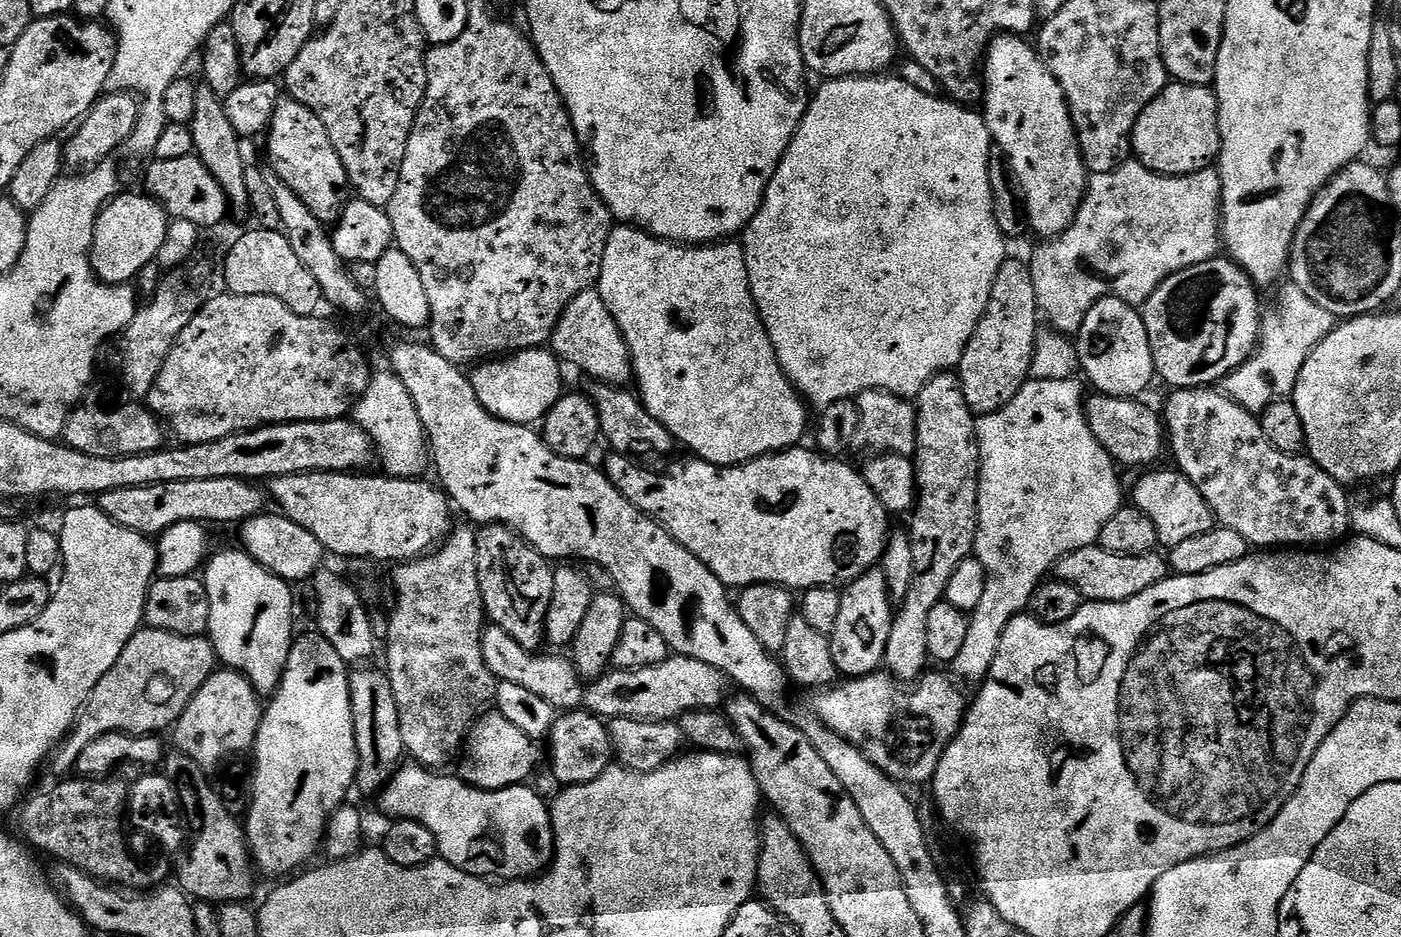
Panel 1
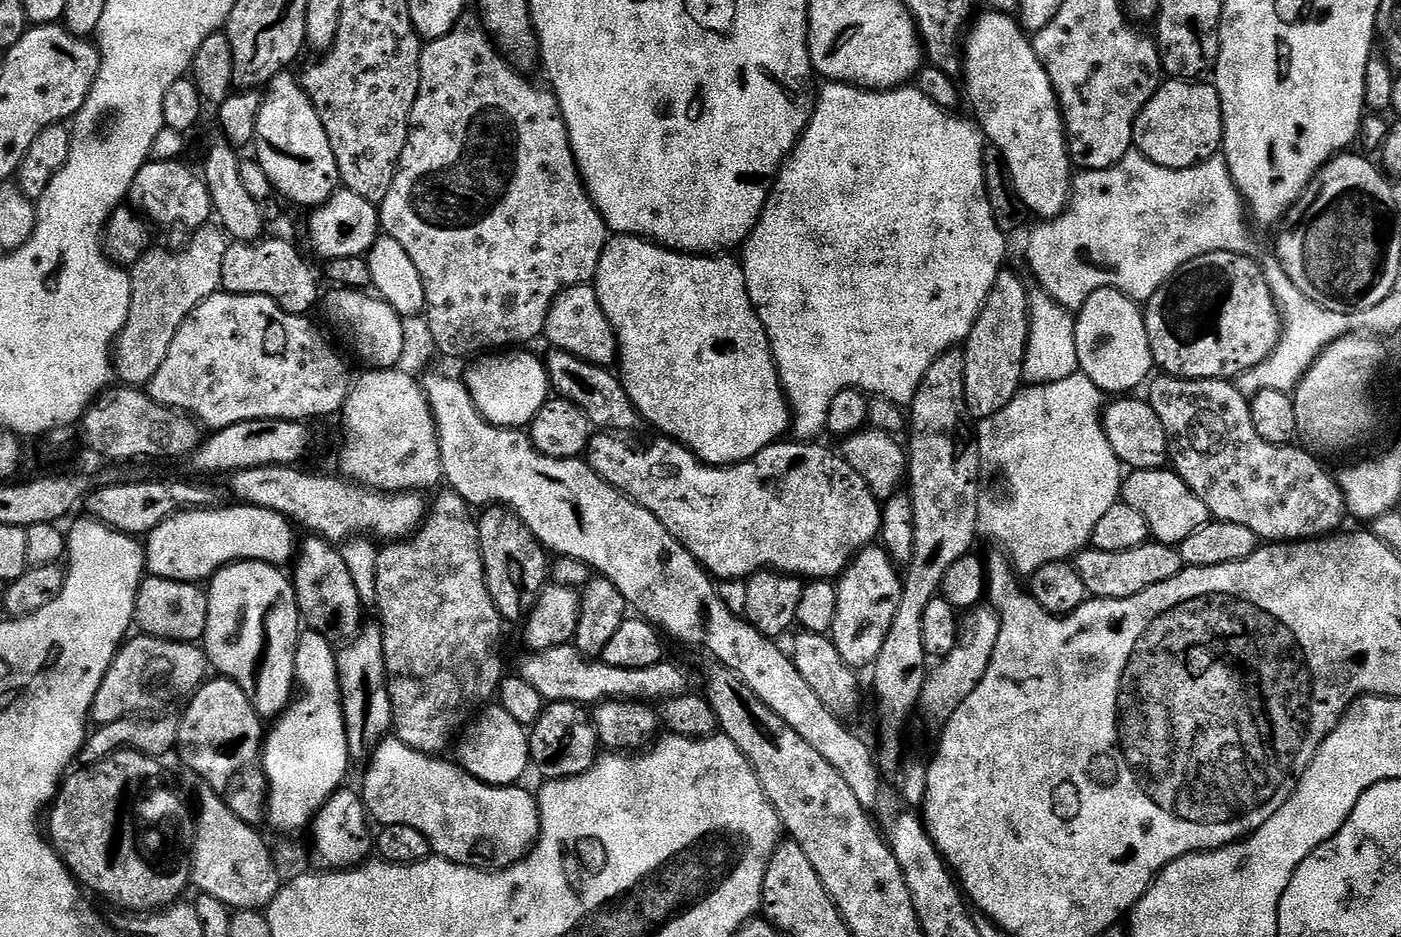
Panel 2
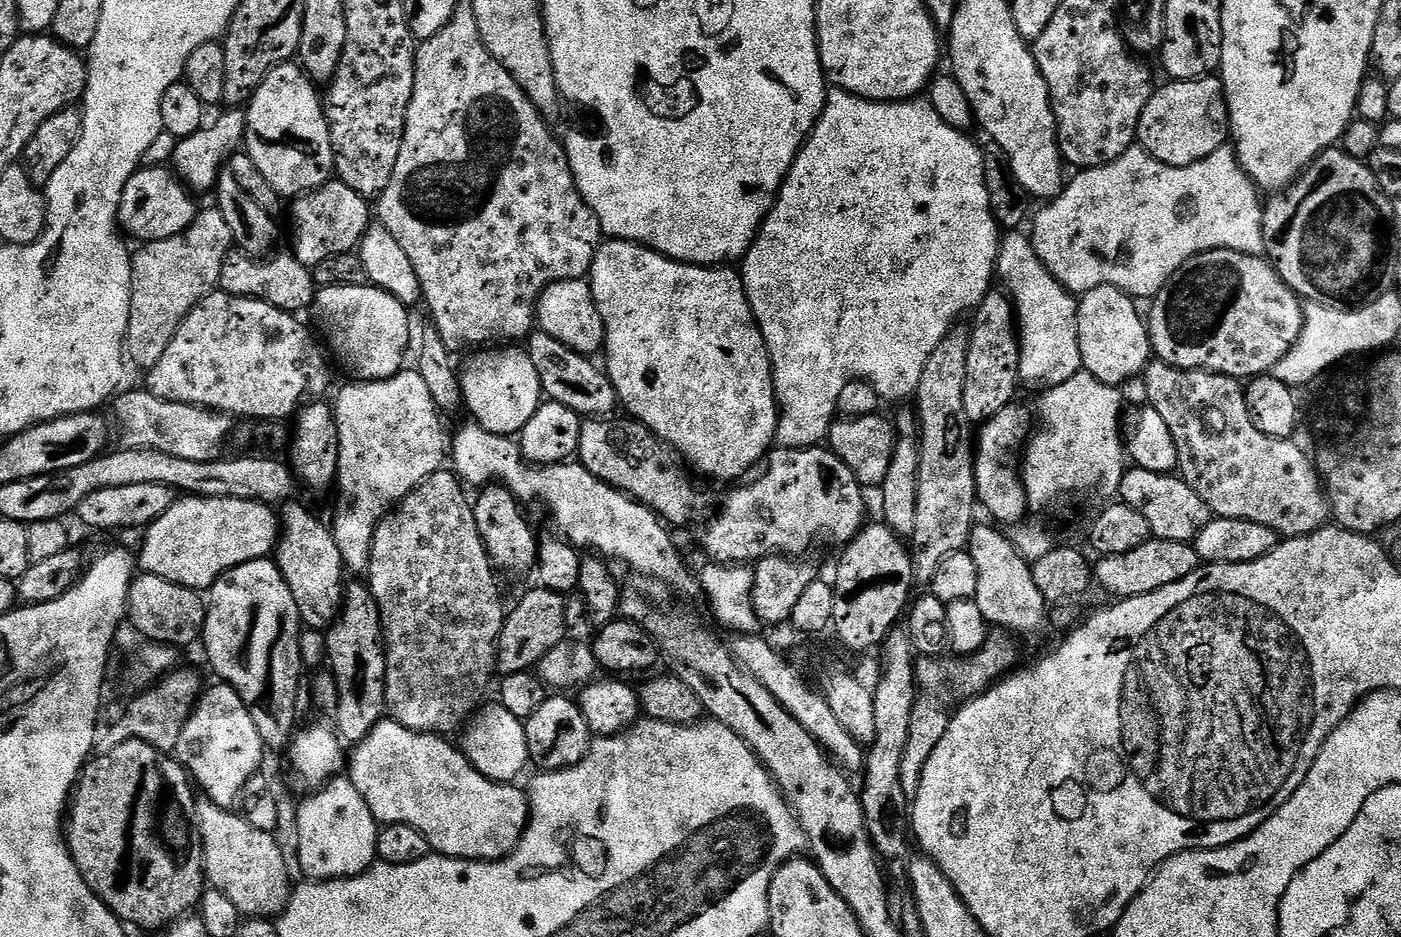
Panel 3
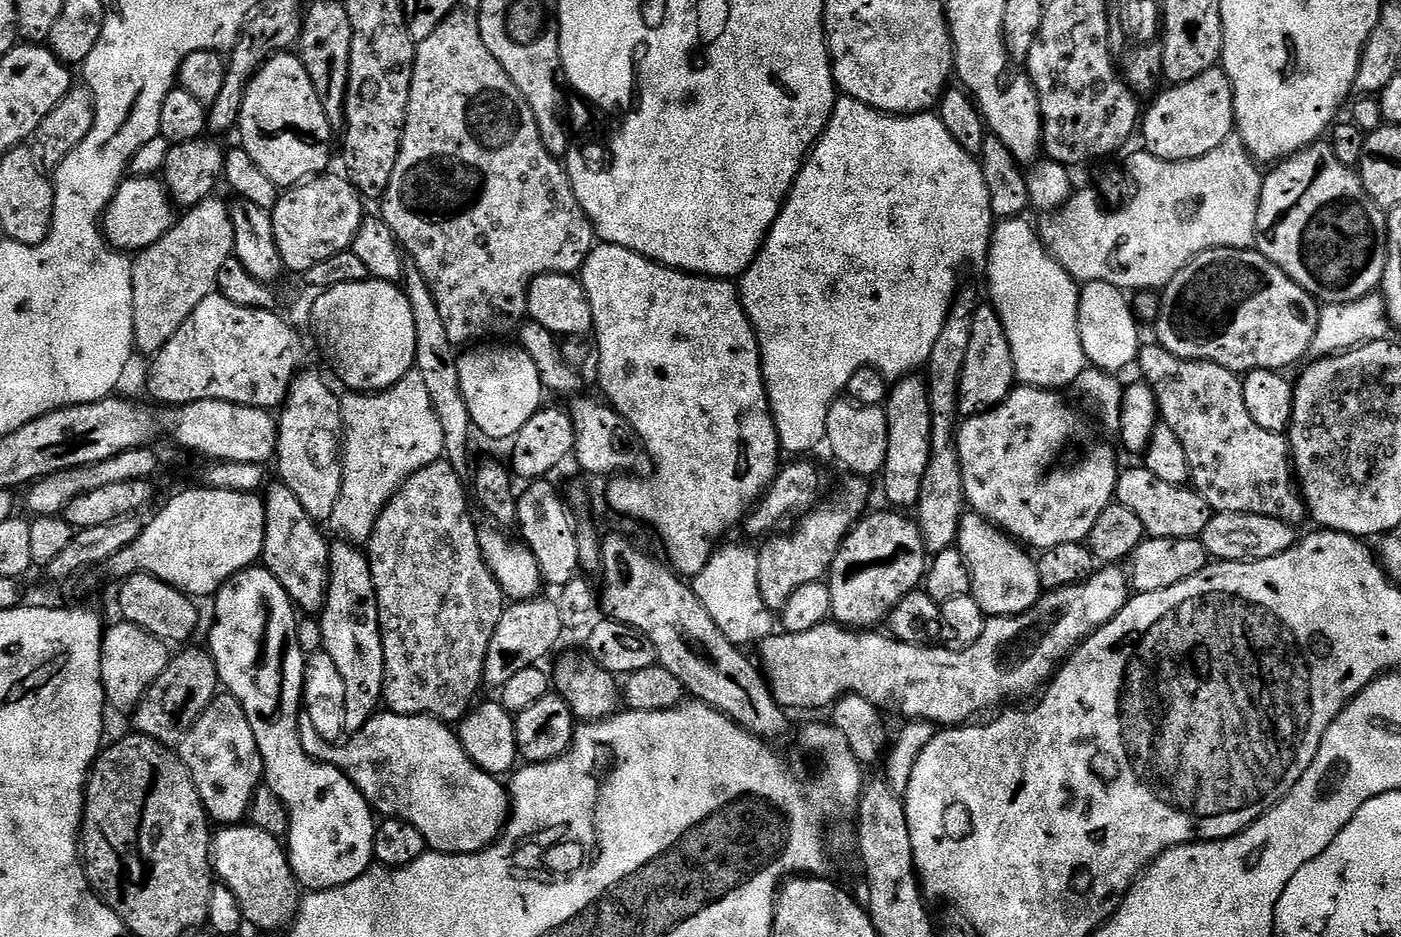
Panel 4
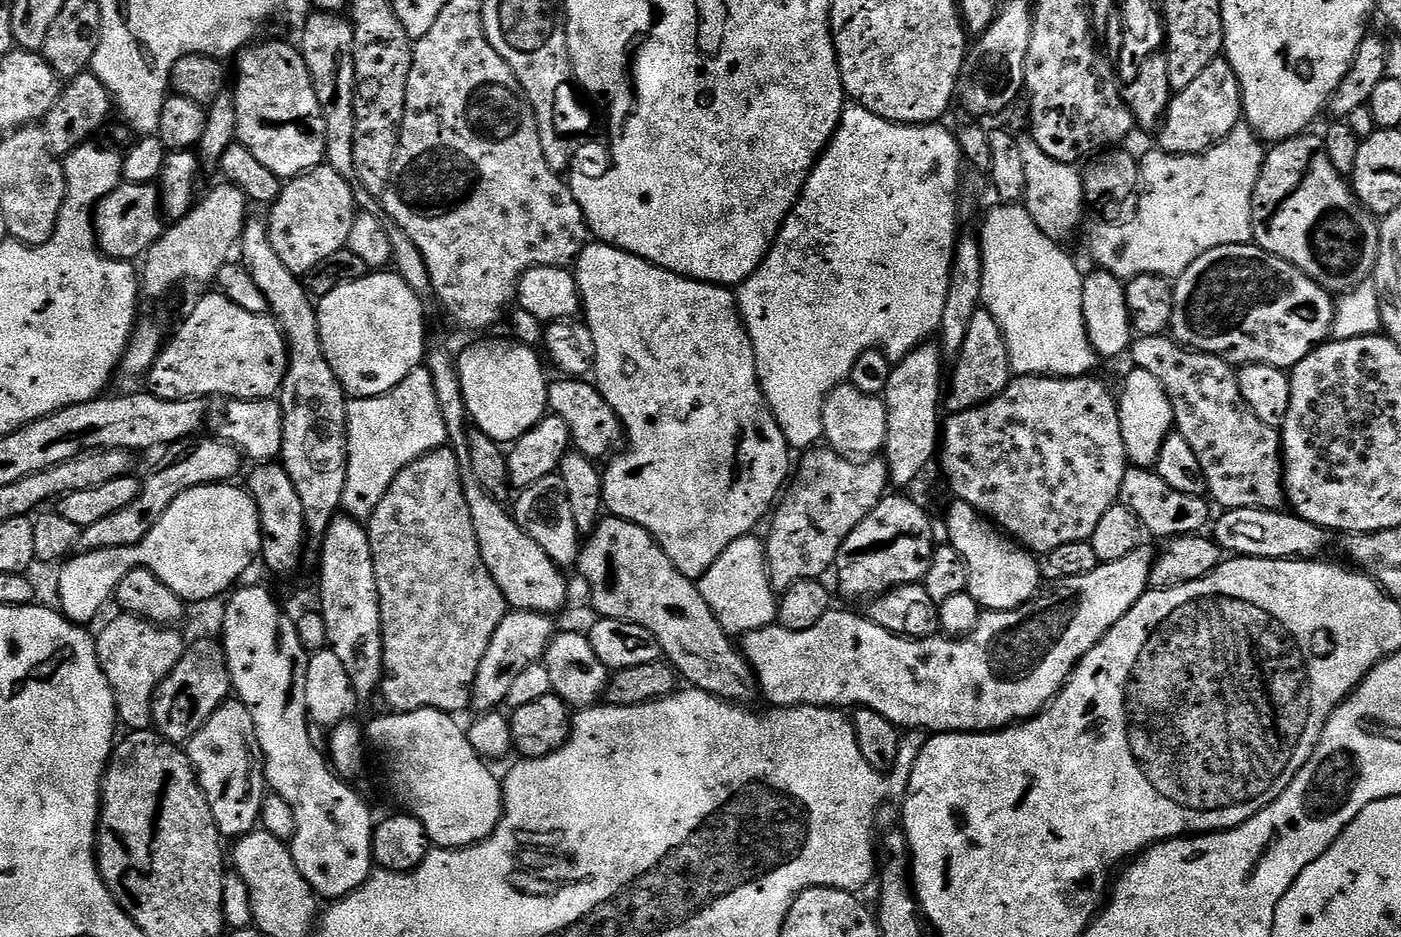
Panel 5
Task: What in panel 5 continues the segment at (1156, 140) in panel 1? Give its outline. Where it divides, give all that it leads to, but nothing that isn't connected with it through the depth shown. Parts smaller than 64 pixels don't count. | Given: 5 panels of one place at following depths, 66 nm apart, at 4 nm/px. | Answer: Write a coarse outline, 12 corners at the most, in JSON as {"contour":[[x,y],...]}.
{"contour":[[1210,62],[1159,125],[1172,156],[1212,148],[1242,120],[1238,74]]}

